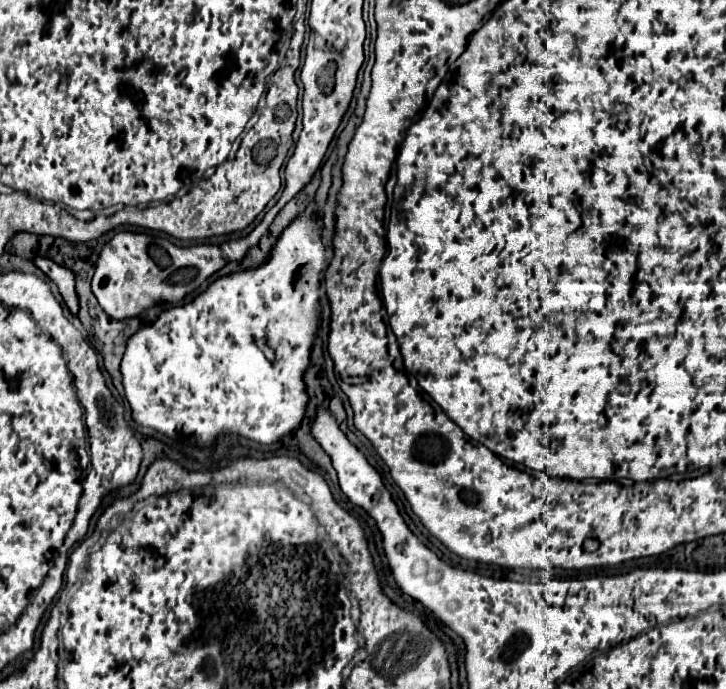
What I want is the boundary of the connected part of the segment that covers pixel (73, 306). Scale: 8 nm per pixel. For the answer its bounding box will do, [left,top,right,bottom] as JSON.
[35,259,79,315]

